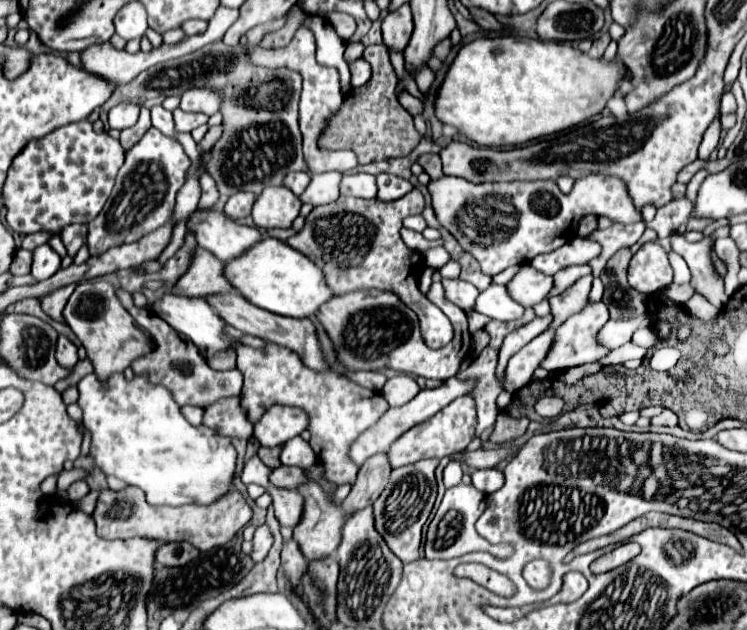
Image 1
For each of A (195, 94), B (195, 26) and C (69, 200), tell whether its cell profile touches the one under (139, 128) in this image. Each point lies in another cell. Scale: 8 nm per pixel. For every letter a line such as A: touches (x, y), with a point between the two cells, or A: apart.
A: apart
B: apart
C: touches (120, 144)

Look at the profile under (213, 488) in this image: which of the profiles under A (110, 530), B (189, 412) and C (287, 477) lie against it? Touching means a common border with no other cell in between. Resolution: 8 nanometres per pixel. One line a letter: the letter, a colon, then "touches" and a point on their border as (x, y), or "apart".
A: touches (176, 505)
B: touches (186, 419)
C: apart

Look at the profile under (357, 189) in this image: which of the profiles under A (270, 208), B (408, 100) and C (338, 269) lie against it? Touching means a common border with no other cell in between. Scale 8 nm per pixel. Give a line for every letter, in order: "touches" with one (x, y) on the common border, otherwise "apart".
A: apart
B: apart
C: touches (357, 197)

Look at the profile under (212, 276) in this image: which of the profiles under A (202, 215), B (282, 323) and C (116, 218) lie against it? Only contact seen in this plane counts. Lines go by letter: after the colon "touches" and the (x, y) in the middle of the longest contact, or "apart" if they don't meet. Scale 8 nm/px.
A: touches (211, 253)
B: touches (218, 292)
C: apart

